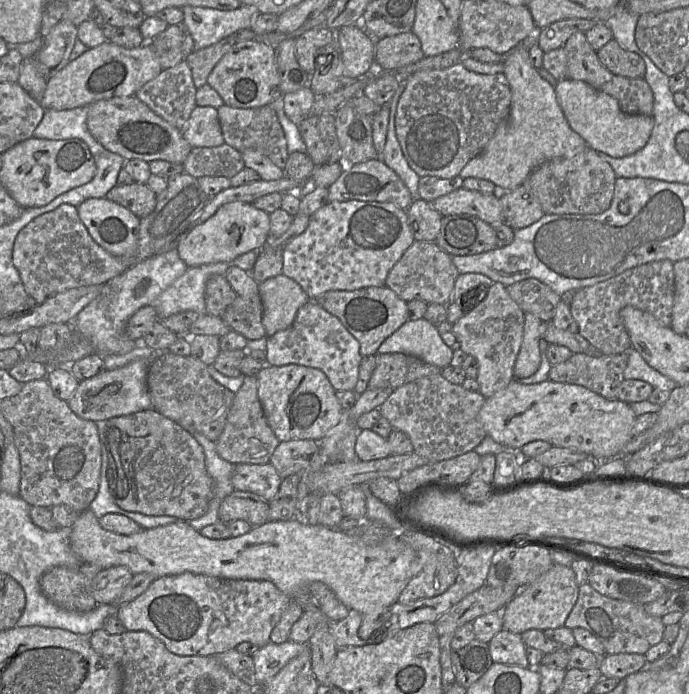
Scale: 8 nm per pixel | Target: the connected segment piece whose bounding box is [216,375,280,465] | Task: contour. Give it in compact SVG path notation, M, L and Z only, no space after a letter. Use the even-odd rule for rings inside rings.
M256 375L244 376L243 384L235 394L228 412L225 427L216 441L216 450L221 458L232 464L267 464L280 441L269 426L258 397Z

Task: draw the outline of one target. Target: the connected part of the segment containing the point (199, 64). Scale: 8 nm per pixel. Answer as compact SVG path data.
M230 35L184 58L191 69L193 82L197 89L207 84L208 76L215 65L234 44L236 44L235 38Z

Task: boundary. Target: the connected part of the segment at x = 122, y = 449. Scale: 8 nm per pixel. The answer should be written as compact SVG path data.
M155 409L107 420L103 447L108 456L107 480L114 502L129 512L174 516L190 521L204 516L213 497L214 482L206 469L205 453L191 433Z

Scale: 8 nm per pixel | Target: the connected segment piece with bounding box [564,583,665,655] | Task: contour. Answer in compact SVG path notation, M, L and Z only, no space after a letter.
M588 583L579 586L578 597L564 626L583 628L596 637L606 655L642 654L663 640L665 626L662 617L654 617L644 610L644 605L612 599L597 592Z

